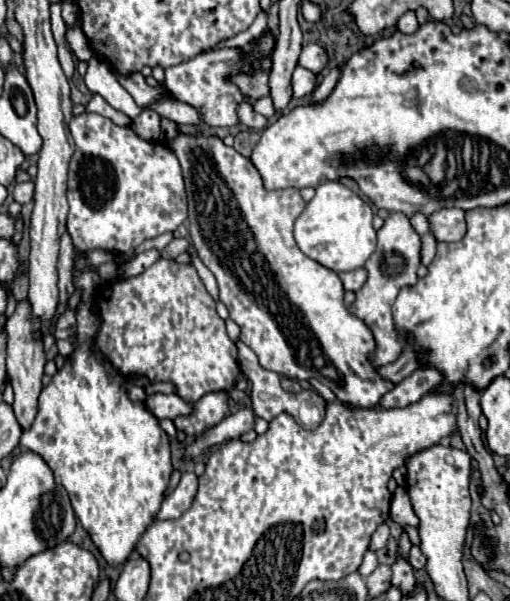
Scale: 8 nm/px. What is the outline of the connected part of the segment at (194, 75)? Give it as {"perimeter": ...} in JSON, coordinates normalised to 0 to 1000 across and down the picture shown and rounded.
{"perimeter":[[[429,82],[429,85],[398,85],[386,95],[359,101],[351,108],[324,115],[324,145],[339,165],[363,168],[378,175],[394,191],[402,191],[406,208],[422,211],[453,211],[465,208],[465,178],[480,171],[480,158],[453,135],[457,125],[500,125],[496,105],[480,95],[473,82]]]}

